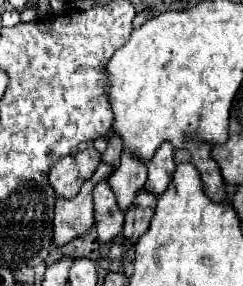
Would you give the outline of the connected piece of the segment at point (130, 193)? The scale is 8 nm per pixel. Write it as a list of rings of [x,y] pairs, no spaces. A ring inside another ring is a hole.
[[[123,150],[119,168],[107,180],[117,196],[119,208],[125,210],[131,206],[135,194],[145,186],[145,180],[147,180],[147,162],[141,162],[141,158],[137,158],[129,150]]]

